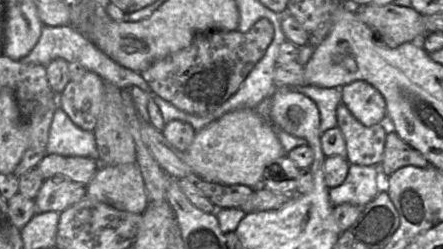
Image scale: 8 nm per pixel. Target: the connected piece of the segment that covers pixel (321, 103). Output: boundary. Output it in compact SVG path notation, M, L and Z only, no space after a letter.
M312 85L293 88L317 104L320 113L321 133L337 126L336 109L342 102L340 88L317 87Z

